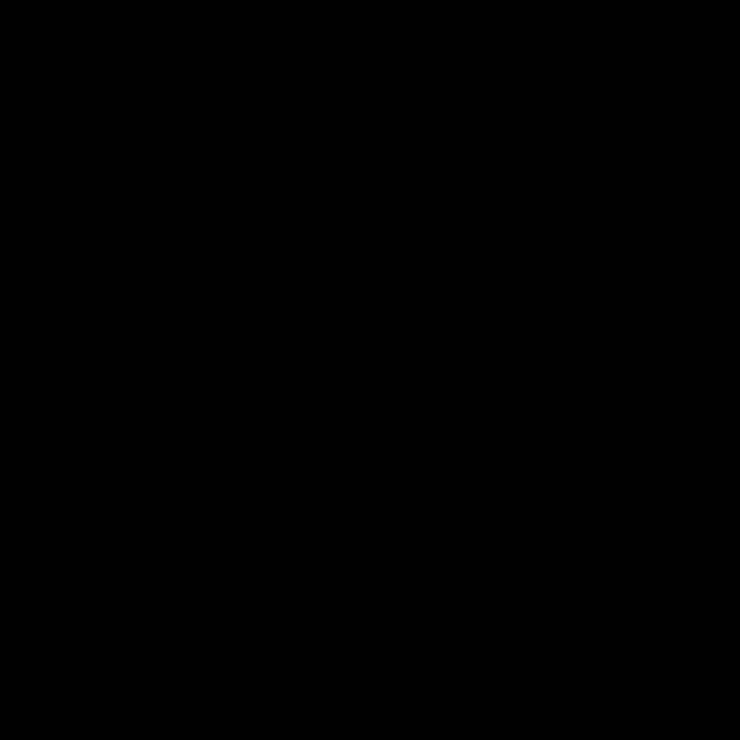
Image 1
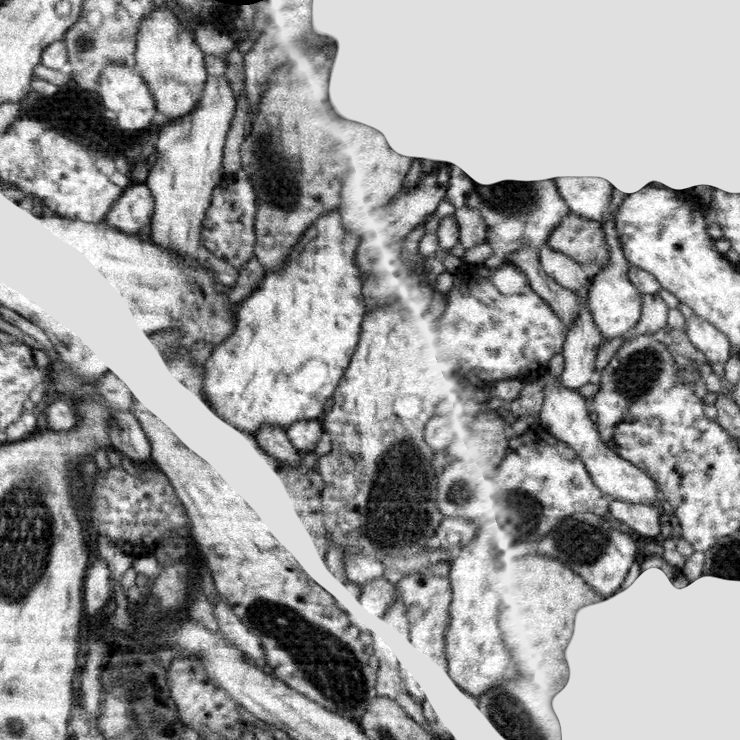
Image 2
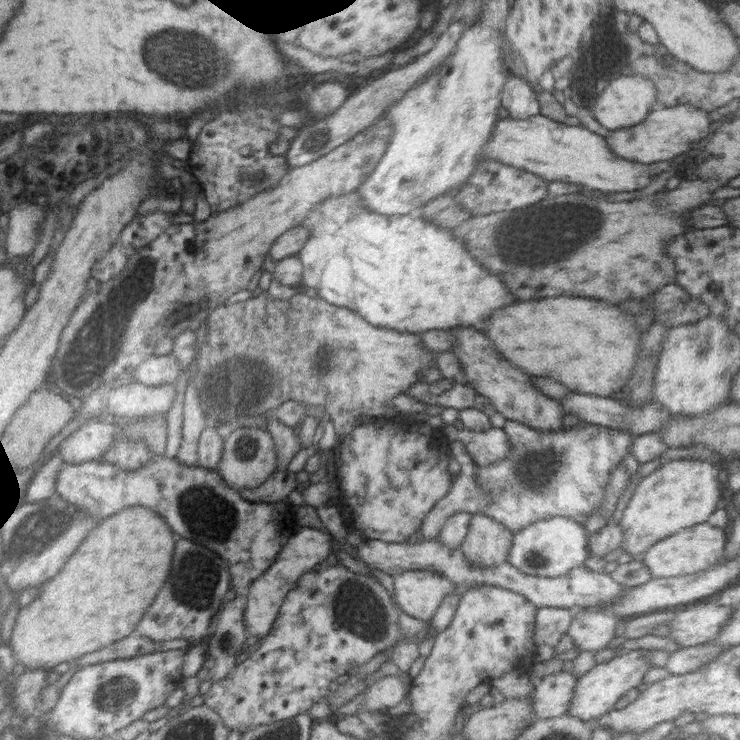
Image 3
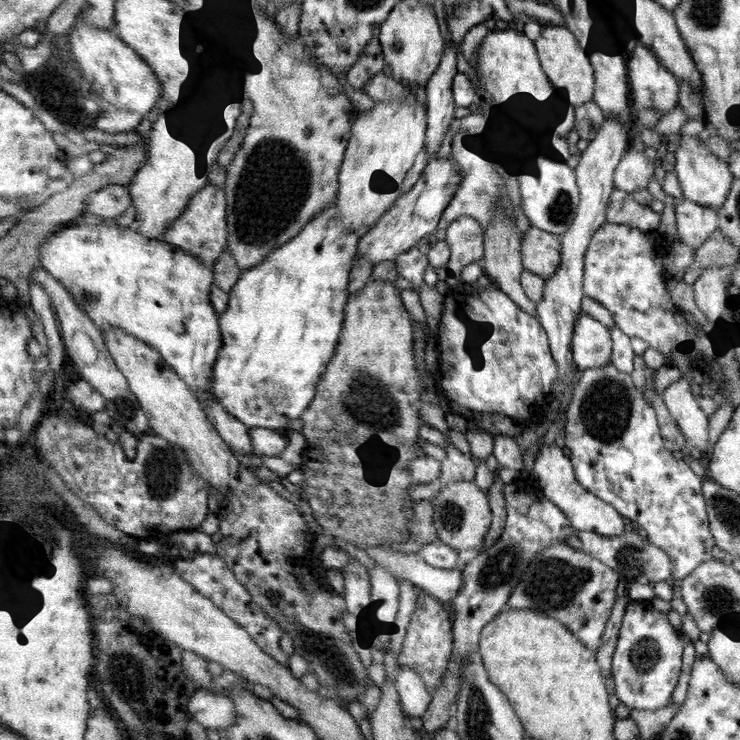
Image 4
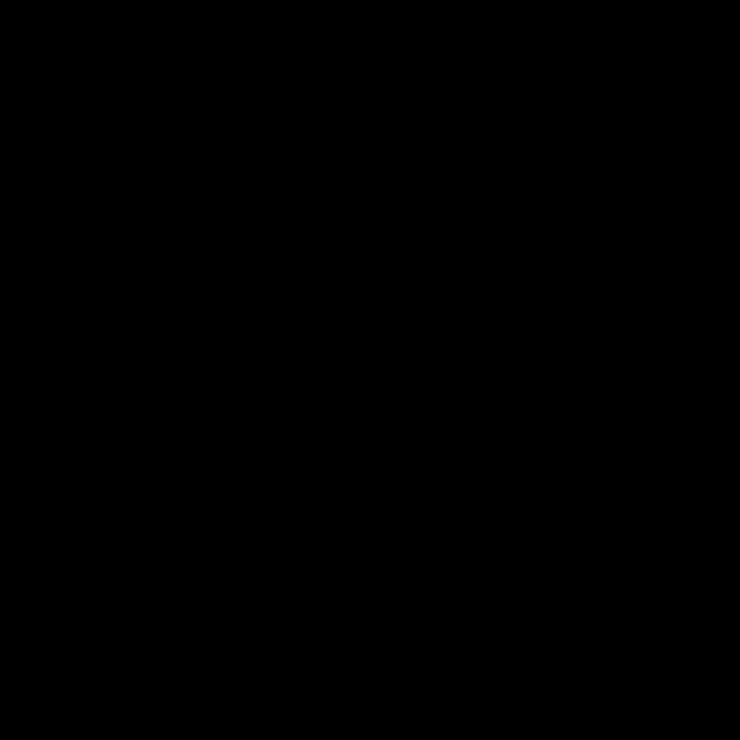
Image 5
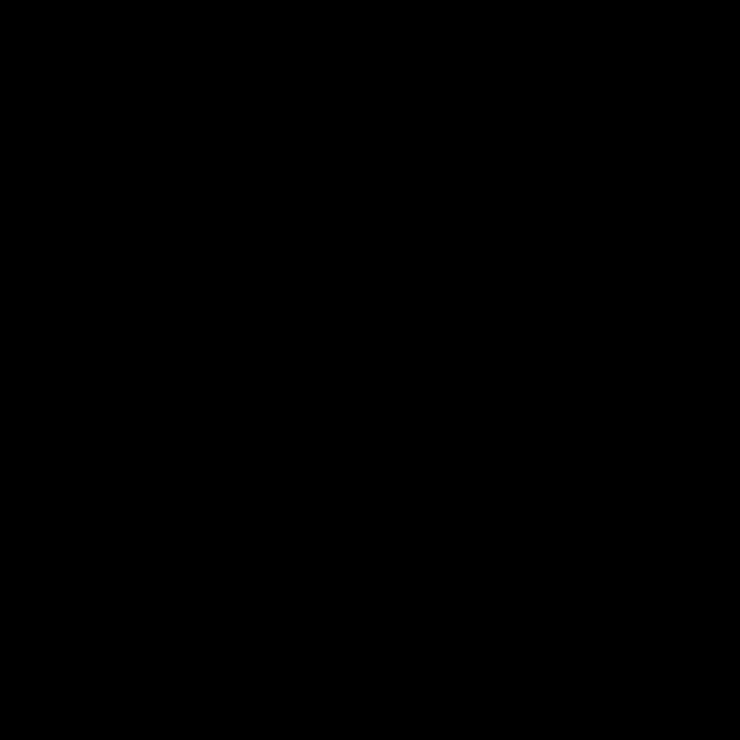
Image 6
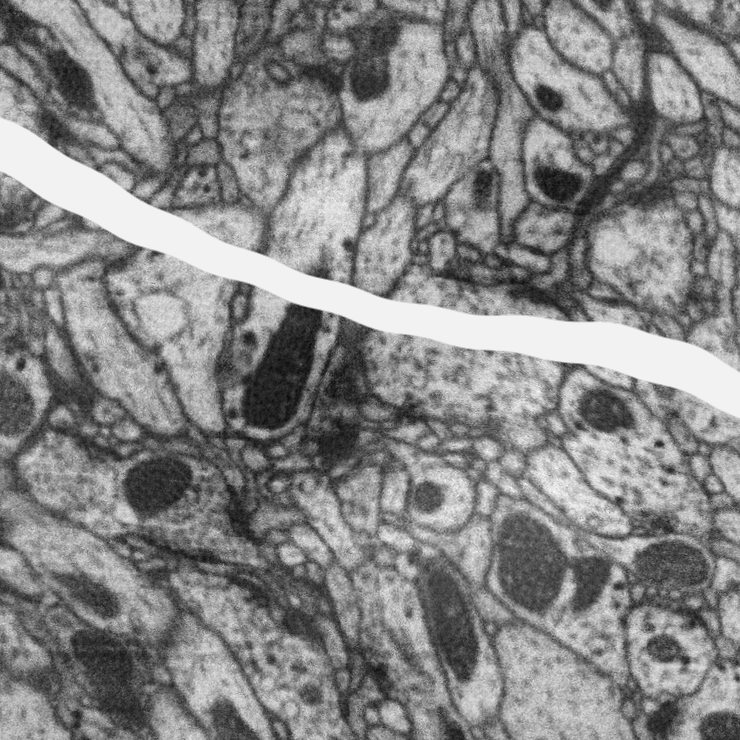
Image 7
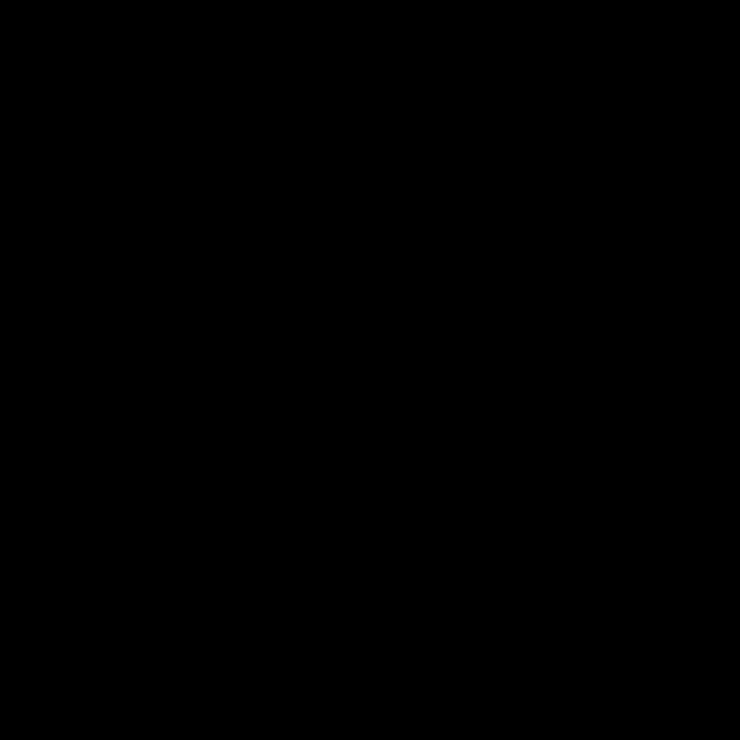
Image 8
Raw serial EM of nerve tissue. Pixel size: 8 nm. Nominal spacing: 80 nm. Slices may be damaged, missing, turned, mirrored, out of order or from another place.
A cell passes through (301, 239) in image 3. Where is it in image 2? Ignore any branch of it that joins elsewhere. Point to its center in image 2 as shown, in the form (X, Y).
(275, 439)

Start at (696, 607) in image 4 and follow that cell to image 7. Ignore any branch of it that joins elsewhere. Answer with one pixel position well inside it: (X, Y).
(728, 576)

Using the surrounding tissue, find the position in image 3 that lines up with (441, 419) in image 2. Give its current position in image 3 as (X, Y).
(309, 415)

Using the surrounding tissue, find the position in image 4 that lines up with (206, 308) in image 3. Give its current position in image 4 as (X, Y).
(306, 535)

